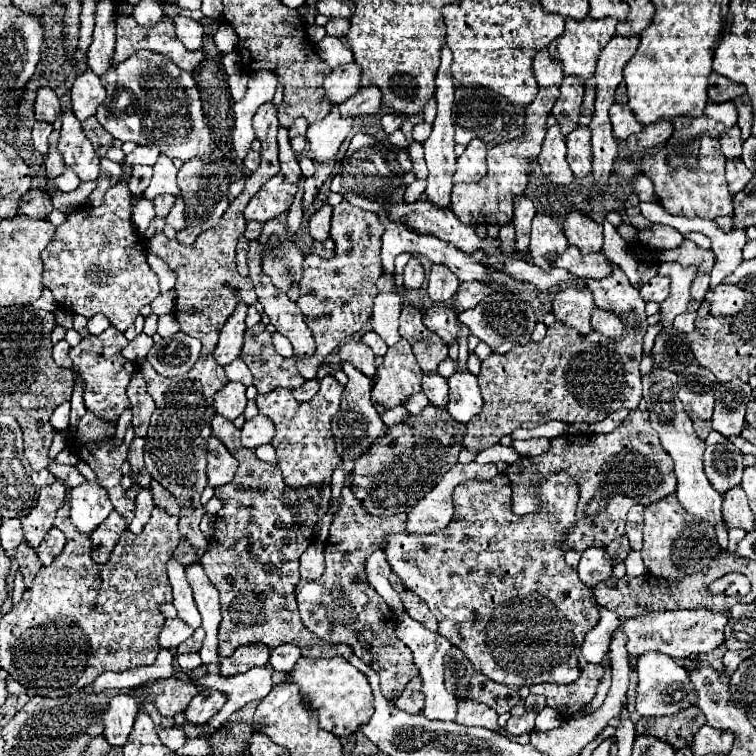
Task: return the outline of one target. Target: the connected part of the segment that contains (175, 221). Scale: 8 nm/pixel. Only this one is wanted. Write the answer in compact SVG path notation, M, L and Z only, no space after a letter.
M175 205L173 209L171 209L171 213L167 215L167 225L171 225L175 231L181 231L181 229L185 229L185 214L183 210L183 205Z

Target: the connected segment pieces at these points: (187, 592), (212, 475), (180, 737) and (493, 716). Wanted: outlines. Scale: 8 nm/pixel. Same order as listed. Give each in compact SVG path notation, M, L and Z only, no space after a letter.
M171 559L167 563L167 577L169 577L169 585L173 589L173 605L177 609L177 617L181 617L189 627L197 629L201 625L201 615L195 607L191 587L185 579L185 567L179 561Z
M209 439L209 453L207 453L207 479L211 487L219 487L233 481L233 475L237 471L235 457L227 451L227 447L217 439Z
M179 727L159 729L159 737L161 737L161 741L163 741L169 749L173 749L173 751L177 751L179 747L183 747L183 745L187 743L187 735L185 735Z
M459 701L459 711L457 711L457 723L473 727L487 727L491 731L499 731L499 723L497 723L497 711L491 711L491 707L483 705L483 703L475 703L475 701Z

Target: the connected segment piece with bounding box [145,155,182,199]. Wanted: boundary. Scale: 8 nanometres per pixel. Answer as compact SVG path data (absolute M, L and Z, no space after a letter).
M161 155L157 159L157 163L153 165L153 179L151 179L151 185L147 187L145 191L145 197L149 199L155 199L157 195L163 195L163 193L171 193L171 195L179 195L181 197L181 189L177 187L177 168L169 157Z

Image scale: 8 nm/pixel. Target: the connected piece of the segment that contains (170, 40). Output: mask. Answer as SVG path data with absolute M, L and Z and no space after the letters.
M117 17L117 45L113 65L125 61L131 53L139 49L163 53L179 63L179 67L185 71L193 71L203 59L203 51L185 51L185 45L181 45L181 41L173 35L173 23L169 17L161 19L161 23L151 29L139 27L133 17Z

